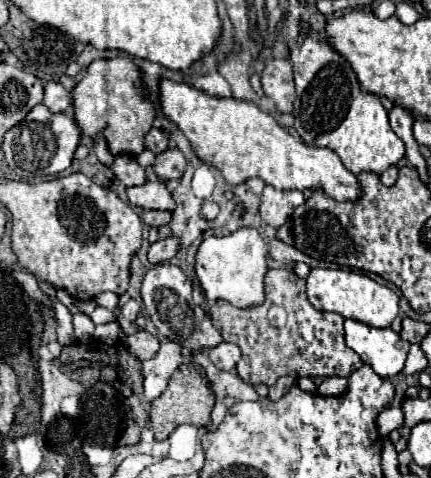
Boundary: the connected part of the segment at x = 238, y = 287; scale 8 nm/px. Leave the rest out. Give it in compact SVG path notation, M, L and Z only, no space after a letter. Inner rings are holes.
M240 228L222 238L206 238L198 248L194 272L208 300L228 300L236 308L254 308L264 302L268 258L268 242L260 236L260 232L256 228Z

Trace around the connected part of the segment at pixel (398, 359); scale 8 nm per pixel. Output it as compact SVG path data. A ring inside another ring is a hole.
M346 320L344 332L348 348L352 348L378 376L392 378L404 370L410 344L392 328L372 328L358 320Z

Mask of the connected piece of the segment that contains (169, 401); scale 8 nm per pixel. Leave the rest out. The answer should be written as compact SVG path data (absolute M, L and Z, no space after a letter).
M192 362L182 364L180 368L174 370L164 394L152 402L150 424L152 424L156 440L166 440L180 424L194 424L198 428L208 428L212 424L210 412L214 408L214 402L216 402L216 398L212 396L212 390L208 386L208 380L202 374L202 370L198 370L196 364L192 364Z

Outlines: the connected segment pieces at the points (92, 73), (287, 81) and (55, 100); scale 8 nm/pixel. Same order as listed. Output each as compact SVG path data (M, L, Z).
M100 58L94 60L84 78L72 90L74 116L84 134L96 138L104 136L110 152L134 154L144 150L144 136L150 132L154 122L154 102L142 84L142 70L130 58Z
M268 60L262 70L262 88L264 94L274 100L280 112L292 112L296 92L290 60Z
M48 82L44 86L44 106L50 112L64 112L70 106L70 94L60 82Z

